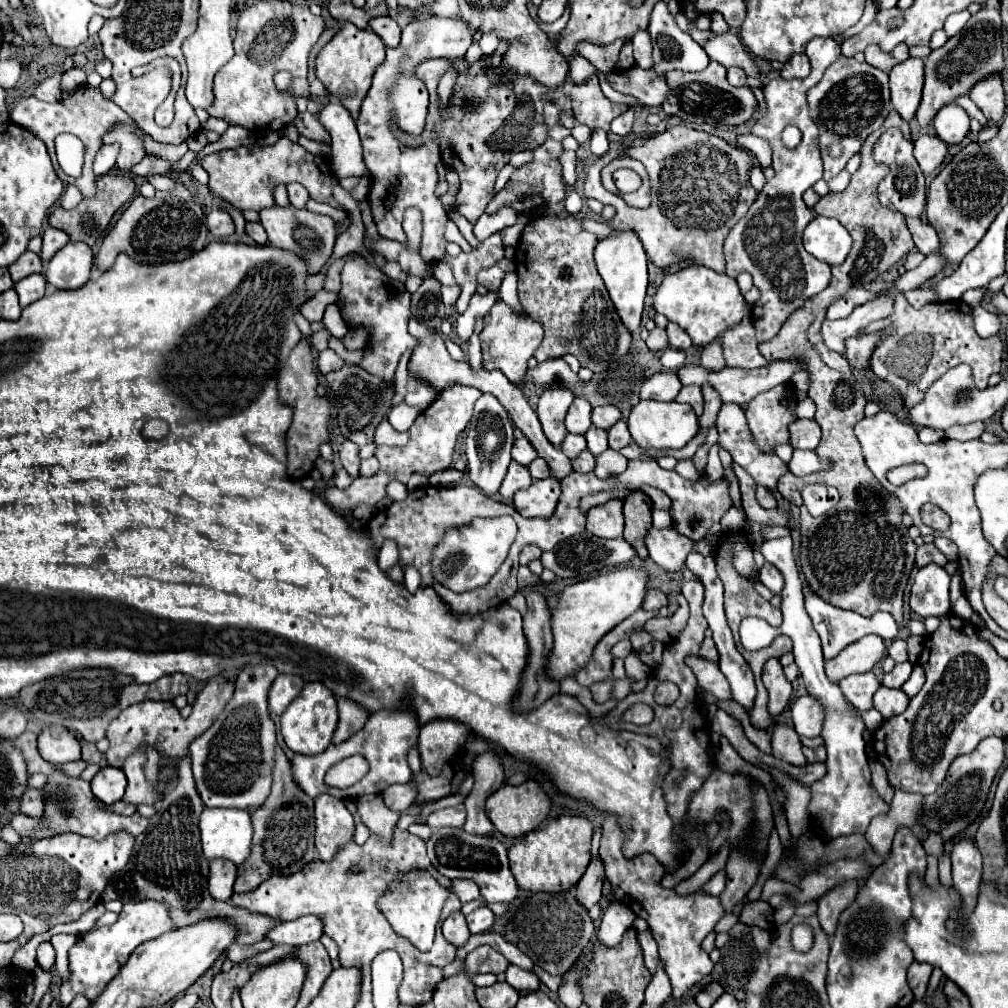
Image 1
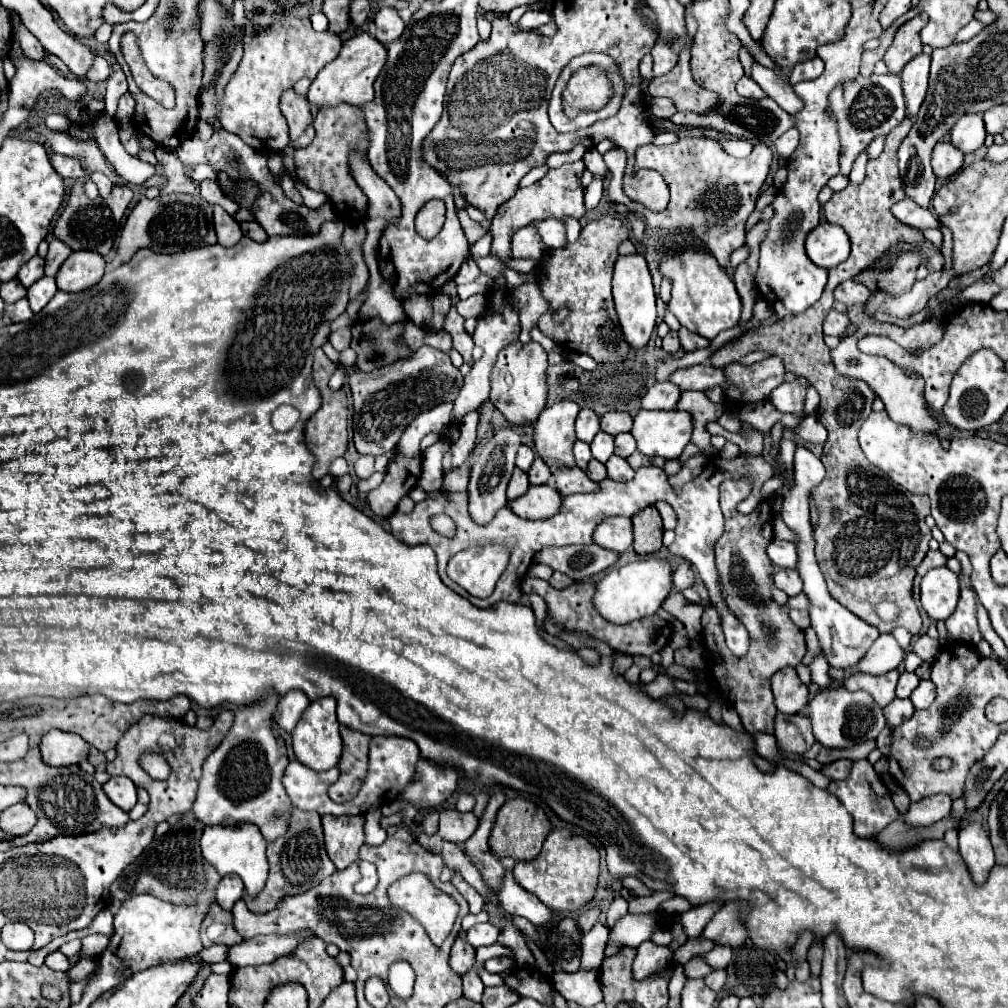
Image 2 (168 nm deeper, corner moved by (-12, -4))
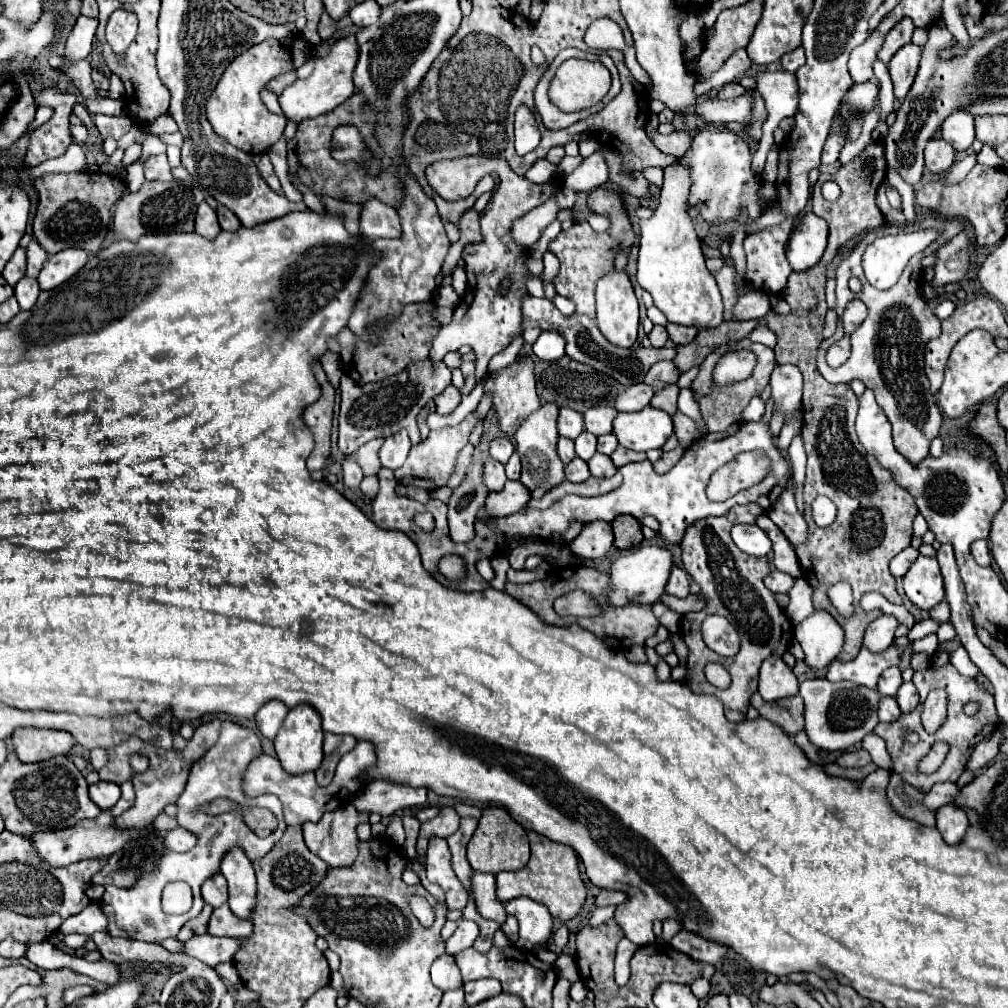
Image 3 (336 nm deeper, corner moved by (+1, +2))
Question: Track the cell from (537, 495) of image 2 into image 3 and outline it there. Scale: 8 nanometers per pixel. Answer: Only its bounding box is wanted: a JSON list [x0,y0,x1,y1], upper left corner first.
[485,481,529,517]

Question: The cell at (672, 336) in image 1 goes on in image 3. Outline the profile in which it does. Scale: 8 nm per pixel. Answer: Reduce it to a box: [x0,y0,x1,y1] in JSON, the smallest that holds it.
[667,323,697,345]

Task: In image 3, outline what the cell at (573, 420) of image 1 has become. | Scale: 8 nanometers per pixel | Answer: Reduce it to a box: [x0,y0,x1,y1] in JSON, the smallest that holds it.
[557,409,583,439]

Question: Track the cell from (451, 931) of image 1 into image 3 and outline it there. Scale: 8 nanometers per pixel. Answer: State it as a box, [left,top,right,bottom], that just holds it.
[431,955,463,991]

